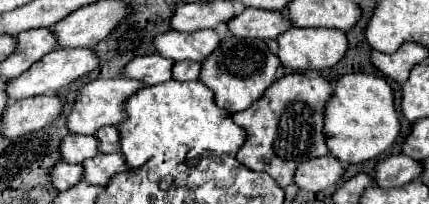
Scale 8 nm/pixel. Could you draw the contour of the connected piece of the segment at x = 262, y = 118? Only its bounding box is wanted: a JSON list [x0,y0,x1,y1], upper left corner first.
[233,73,331,187]

